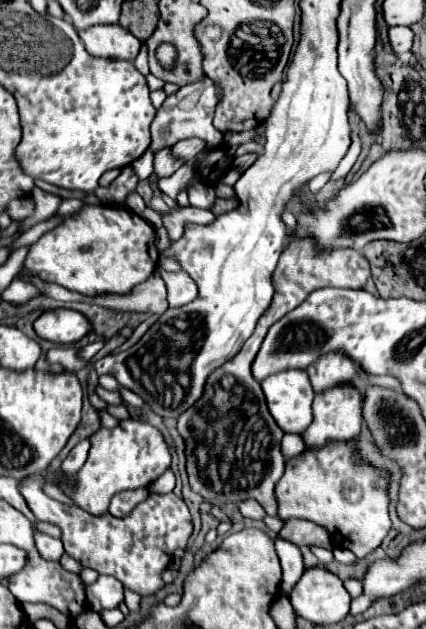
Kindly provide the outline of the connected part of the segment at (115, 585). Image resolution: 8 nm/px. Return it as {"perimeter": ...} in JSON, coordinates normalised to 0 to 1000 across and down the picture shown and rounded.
{"perimeter":[[[232,916],[214,932],[200,935],[204,963],[223,973],[246,967],[275,967],[289,957],[289,928],[265,916]]]}

